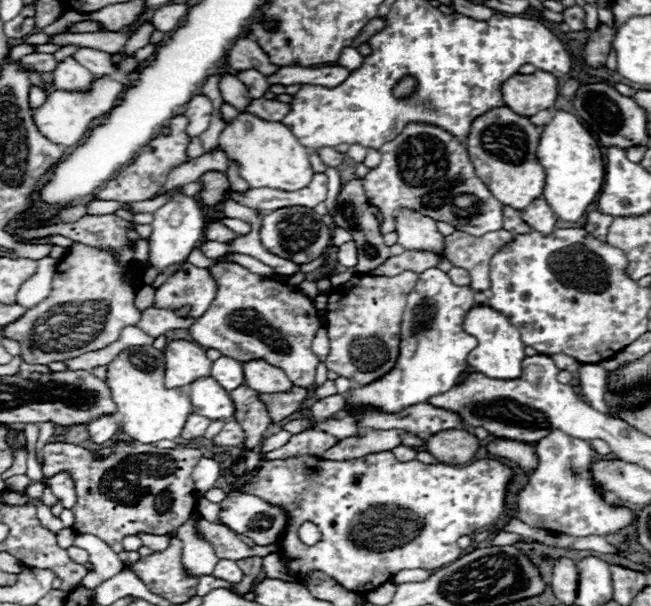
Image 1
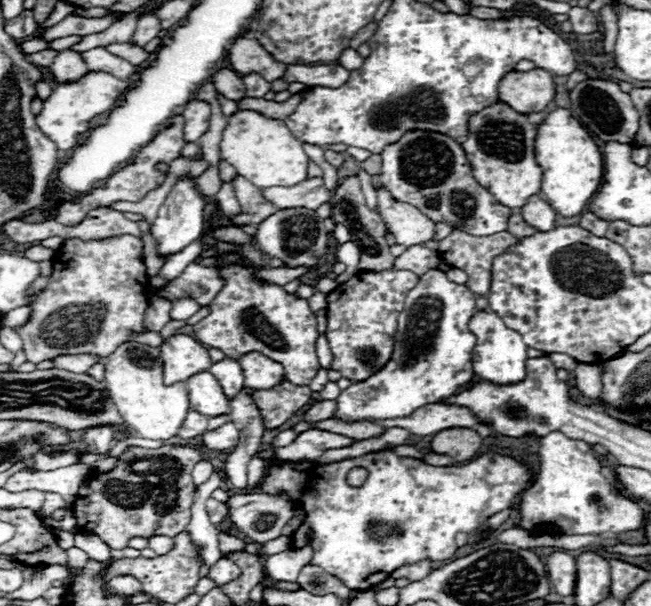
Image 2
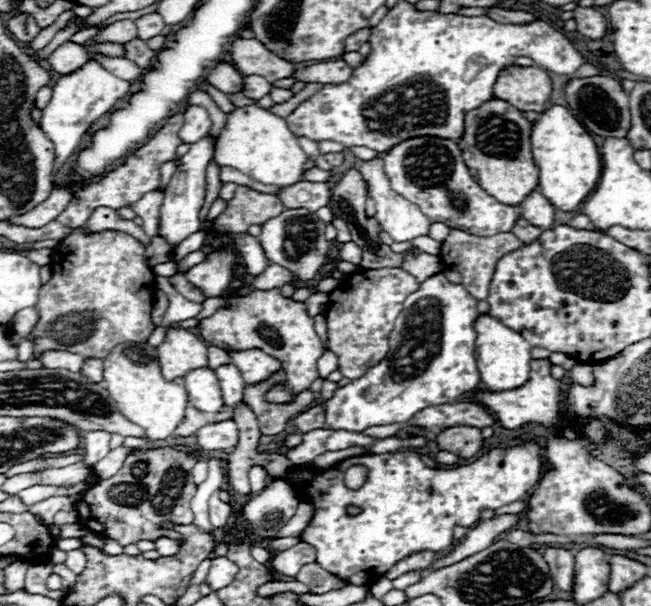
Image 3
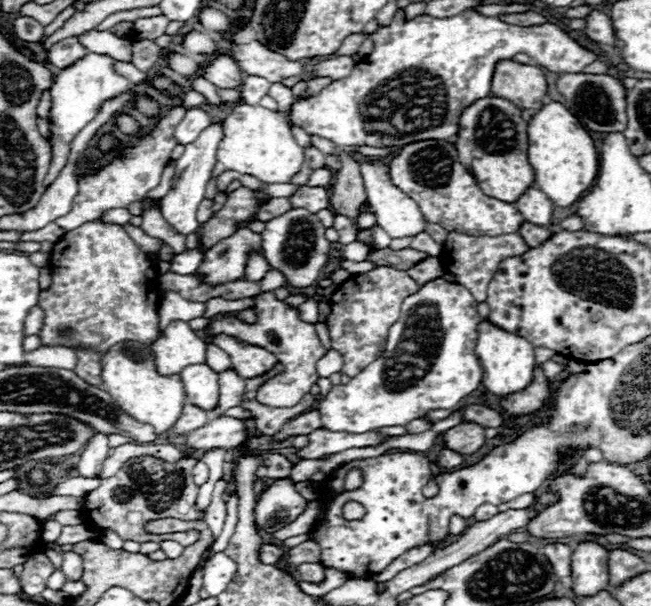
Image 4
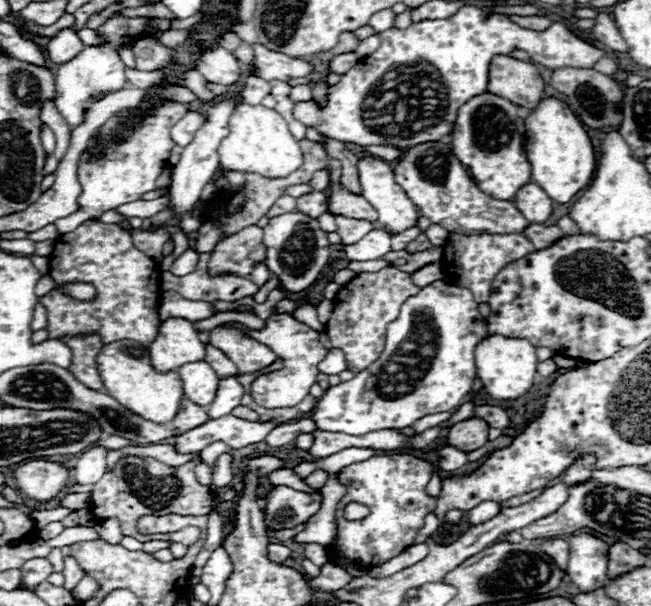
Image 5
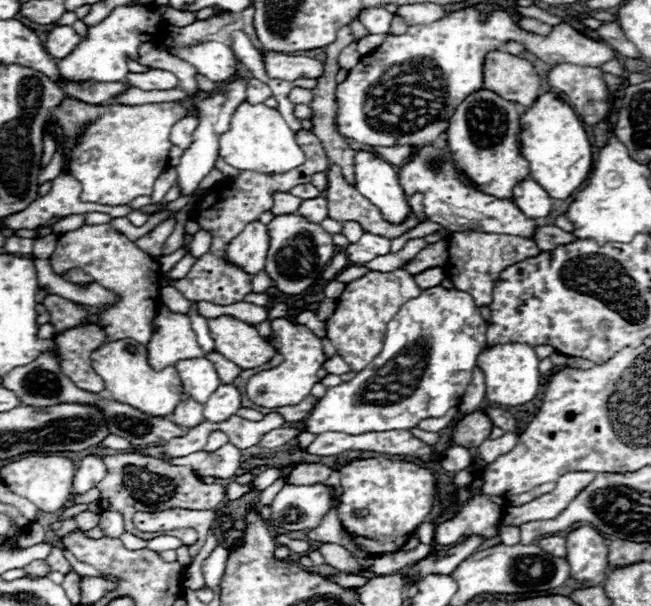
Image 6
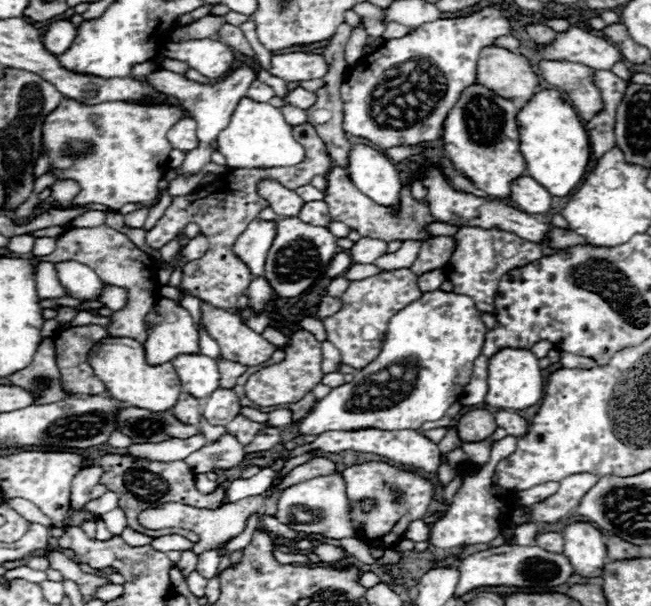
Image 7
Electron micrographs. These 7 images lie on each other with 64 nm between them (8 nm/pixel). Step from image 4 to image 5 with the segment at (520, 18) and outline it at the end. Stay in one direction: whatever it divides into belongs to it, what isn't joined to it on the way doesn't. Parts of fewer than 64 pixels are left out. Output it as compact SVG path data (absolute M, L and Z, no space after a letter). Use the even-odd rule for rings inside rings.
M510 16L518 26L522 28L528 28L528 30L536 30L536 32L542 32L546 30L552 22L548 18L542 18L542 16Z

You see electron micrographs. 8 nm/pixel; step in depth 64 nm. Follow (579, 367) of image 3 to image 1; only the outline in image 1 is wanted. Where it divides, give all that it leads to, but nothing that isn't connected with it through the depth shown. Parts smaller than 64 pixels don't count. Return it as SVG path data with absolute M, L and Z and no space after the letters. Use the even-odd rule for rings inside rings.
M582 364L578 368L578 380L580 380L580 390L586 402L590 402L596 410L608 414L608 406L604 402L604 392L606 392L606 370L600 364Z

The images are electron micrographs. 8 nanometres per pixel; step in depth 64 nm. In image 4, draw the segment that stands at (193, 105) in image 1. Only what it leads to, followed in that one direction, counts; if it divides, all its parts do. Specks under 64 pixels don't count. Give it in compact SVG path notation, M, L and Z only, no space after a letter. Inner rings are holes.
M190 108L184 116L184 120L180 120L180 124L174 128L174 138L178 140L178 144L186 146L190 144L192 140L198 138L198 134L208 126L212 124L212 118L200 110L200 108Z

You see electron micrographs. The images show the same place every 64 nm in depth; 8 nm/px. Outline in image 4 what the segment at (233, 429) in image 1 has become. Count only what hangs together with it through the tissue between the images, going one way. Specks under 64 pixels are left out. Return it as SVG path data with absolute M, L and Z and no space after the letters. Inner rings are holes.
M220 416L216 420L210 420L202 428L196 428L196 432L190 432L186 436L186 446L192 450L210 450L210 448L238 448L248 440L246 426L238 418Z

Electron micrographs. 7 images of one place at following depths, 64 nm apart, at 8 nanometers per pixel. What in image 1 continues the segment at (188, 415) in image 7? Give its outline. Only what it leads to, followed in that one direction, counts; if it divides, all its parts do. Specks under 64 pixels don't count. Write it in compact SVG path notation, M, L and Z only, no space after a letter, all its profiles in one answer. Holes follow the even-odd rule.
M194 412L188 416L188 420L186 420L186 424L184 424L184 428L182 428L182 438L184 440L192 440L192 438L200 438L200 436L204 436L204 432L206 432L206 428L208 428L208 424L210 424L210 420L208 418L204 418L204 416L196 416Z

